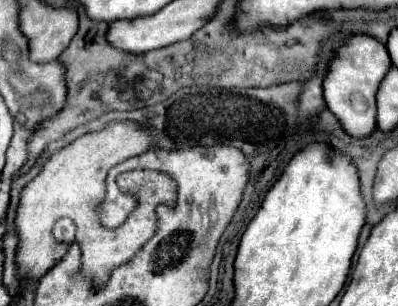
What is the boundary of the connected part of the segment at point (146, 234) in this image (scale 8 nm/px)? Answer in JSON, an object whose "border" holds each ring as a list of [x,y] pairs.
{"border":[[[112,121],[102,131],[86,133],[74,139],[70,145],[54,151],[42,171],[22,189],[20,203],[16,209],[16,231],[18,231],[18,249],[16,249],[16,273],[22,281],[40,281],[42,275],[52,269],[66,253],[68,243],[58,243],[52,235],[52,227],[60,217],[70,217],[76,225],[76,243],[82,253],[82,275],[88,277],[96,287],[104,285],[110,273],[128,263],[140,247],[156,233],[156,207],[172,206],[176,201],[176,181],[170,175],[160,171],[136,169],[122,173],[118,185],[124,191],[134,191],[138,197],[138,207],[118,229],[106,229],[96,219],[96,205],[104,199],[106,193],[106,175],[108,171],[148,149],[156,147],[156,131],[138,123],[138,121]]]}

